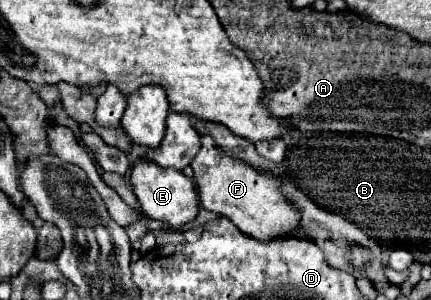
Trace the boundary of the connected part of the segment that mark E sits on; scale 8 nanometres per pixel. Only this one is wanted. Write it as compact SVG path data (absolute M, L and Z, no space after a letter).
M138 159L136 163L132 163L128 177L130 177L132 189L134 189L140 205L142 205L142 211L144 211L144 215L148 219L156 219L156 221L168 223L168 227L172 231L178 231L186 223L196 219L196 215L198 215L196 189L194 189L192 179L188 179L182 171L162 169L162 167L156 167L154 163Z

